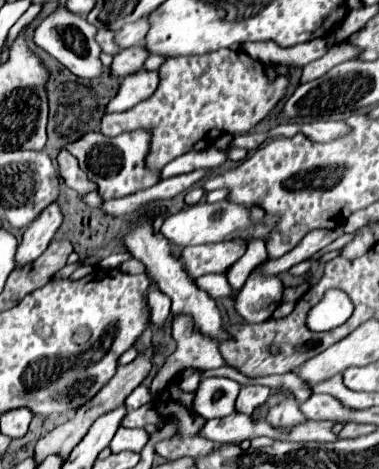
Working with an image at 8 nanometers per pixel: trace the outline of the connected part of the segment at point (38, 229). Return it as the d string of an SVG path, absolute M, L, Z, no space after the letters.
M52 203L50 207L46 207L34 219L34 223L26 229L26 233L22 235L22 241L18 245L16 269L32 263L34 259L38 259L46 251L46 247L52 241L60 223L62 223L62 213L60 213L58 203Z

